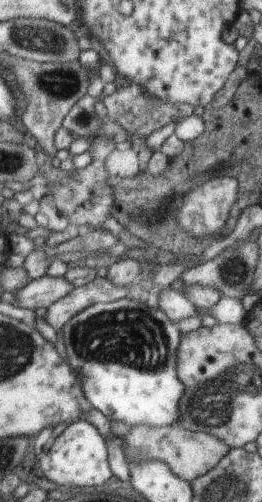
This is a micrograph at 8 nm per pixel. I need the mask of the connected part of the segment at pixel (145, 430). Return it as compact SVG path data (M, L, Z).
M132 425L128 433L117 441L129 464L162 461L176 477L188 482L211 471L230 451L230 447L224 445L218 437L204 432L191 432L179 426Z

